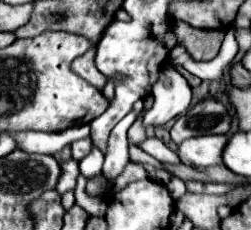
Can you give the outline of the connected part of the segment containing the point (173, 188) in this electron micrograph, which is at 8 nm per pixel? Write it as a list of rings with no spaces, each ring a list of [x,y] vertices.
[[[172,174],[172,180],[166,185],[166,187],[175,202],[186,193],[186,187],[183,180],[174,176],[174,174]]]

